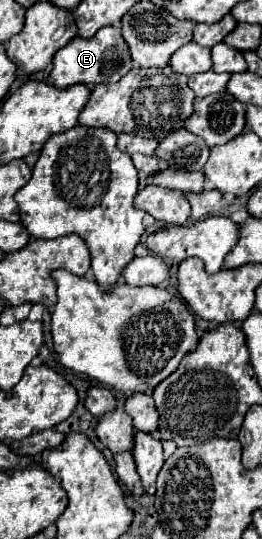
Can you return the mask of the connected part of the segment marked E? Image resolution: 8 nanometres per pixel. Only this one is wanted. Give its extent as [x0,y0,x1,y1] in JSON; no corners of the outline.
[51,26,131,88]

